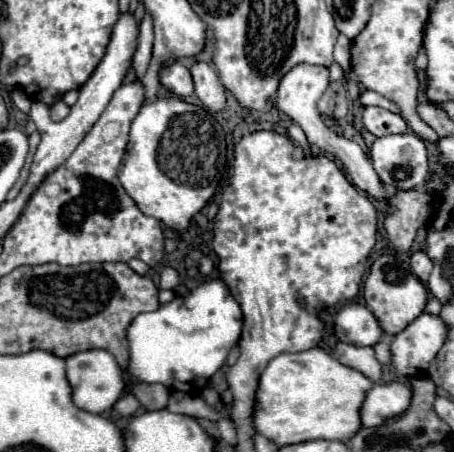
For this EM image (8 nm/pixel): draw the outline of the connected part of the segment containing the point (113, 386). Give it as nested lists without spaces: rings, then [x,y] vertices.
[[[86,350],[66,358],[66,376],[70,386],[74,388],[74,404],[92,414],[112,410],[112,406],[120,400],[120,396],[126,390],[122,370],[108,350]]]

